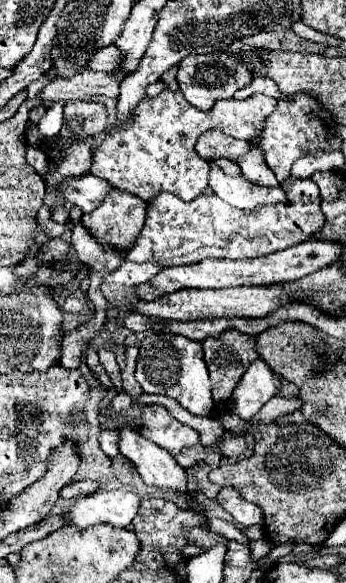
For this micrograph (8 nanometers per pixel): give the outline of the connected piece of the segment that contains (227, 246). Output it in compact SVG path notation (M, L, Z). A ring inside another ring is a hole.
M292 179L282 183L286 187L286 203L276 203L276 205L266 205L260 207L252 213L244 213L236 207L230 207L216 195L200 195L194 201L182 201L174 193L160 193L148 203L148 213L146 213L146 223L136 239L136 245L126 253L126 259L144 263L144 261L158 261L166 267L174 265L190 265L190 263L200 263L210 257L218 259L250 259L250 257L262 257L268 253L276 253L282 249L288 249L292 245L298 245L306 239L310 239L316 231L322 229L324 225L324 215L320 211L320 193L318 187L312 179Z

